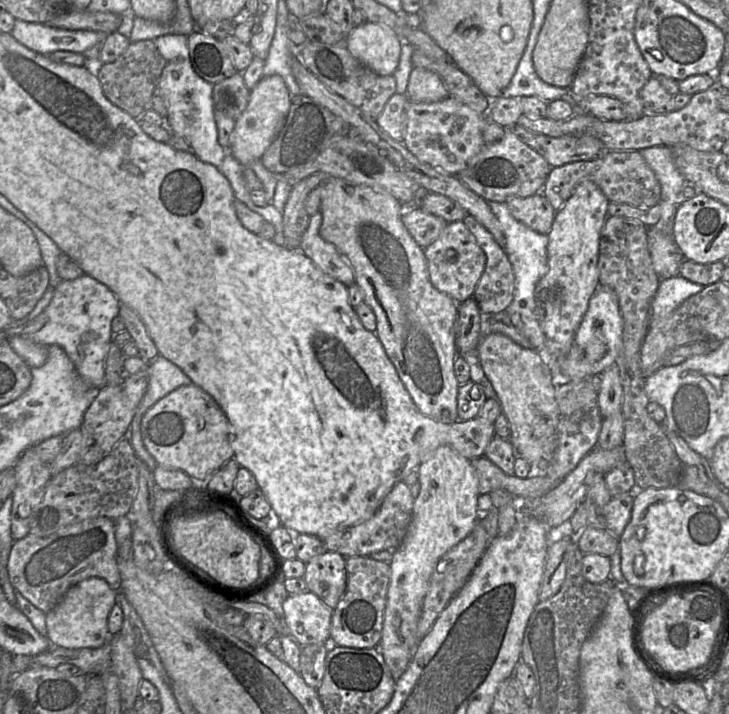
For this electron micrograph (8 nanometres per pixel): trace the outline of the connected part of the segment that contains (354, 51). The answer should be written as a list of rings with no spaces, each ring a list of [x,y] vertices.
[[[367,21],[354,26],[344,44],[355,59],[378,75],[393,75],[398,66],[402,40],[385,25]]]

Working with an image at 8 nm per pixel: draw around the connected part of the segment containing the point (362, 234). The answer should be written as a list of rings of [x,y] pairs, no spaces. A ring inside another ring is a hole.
[[[328,177],[320,186],[322,224],[319,234],[332,243],[351,266],[354,283],[363,291],[363,302],[375,315],[375,334],[413,402],[424,416],[443,423],[458,421],[457,395],[460,384],[454,373],[454,360],[459,354],[456,346],[458,304],[431,284],[424,249],[416,243],[402,222],[406,207],[385,191],[340,178]]]

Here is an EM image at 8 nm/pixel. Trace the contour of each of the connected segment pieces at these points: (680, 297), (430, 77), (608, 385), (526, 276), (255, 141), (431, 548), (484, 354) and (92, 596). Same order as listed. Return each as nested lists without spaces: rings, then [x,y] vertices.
[[[678,275],[660,280],[655,296],[651,302],[651,320],[663,319],[687,298],[700,292],[703,285],[693,283]]]
[[[413,67],[409,75],[406,95],[413,102],[432,103],[446,98],[449,93],[436,72]]]
[[[616,364],[607,368],[601,375],[598,391],[598,406],[603,418],[621,411],[623,389]]]
[[[489,202],[489,206],[502,227],[503,249],[514,273],[514,294],[508,309],[510,312],[520,310],[520,302],[523,301],[525,302],[525,308],[530,309],[531,312],[536,312],[535,289],[540,279],[547,272],[547,234],[538,233],[516,220],[505,203]]]
[[[279,75],[262,77],[250,90],[247,107],[235,120],[228,152],[244,167],[260,160],[283,128],[290,107],[290,93]]]
[[[448,445],[440,446],[417,468],[420,483],[412,518],[400,546],[390,562],[391,578],[379,645],[386,665],[396,681],[408,668],[420,643],[417,635],[424,597],[439,560],[473,530],[480,514],[477,509],[479,481],[471,465]]]
[[[492,333],[480,339],[477,355],[483,372],[510,425],[509,442],[515,458],[525,459],[536,467],[545,447],[545,441],[557,436],[559,409],[555,399],[556,380],[551,364],[542,352],[523,348],[507,336]]]
[[[96,577],[78,582],[69,588],[58,604],[46,613],[47,639],[53,647],[68,649],[99,648],[109,642],[108,616],[117,603],[117,591]]]

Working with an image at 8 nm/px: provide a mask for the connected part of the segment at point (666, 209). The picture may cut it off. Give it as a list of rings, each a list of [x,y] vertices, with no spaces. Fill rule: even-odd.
[[[653,146],[641,149],[639,153],[654,172],[661,188],[658,202],[661,207],[661,218],[654,227],[672,235],[673,222],[681,202],[685,180],[674,163],[670,147]]]

